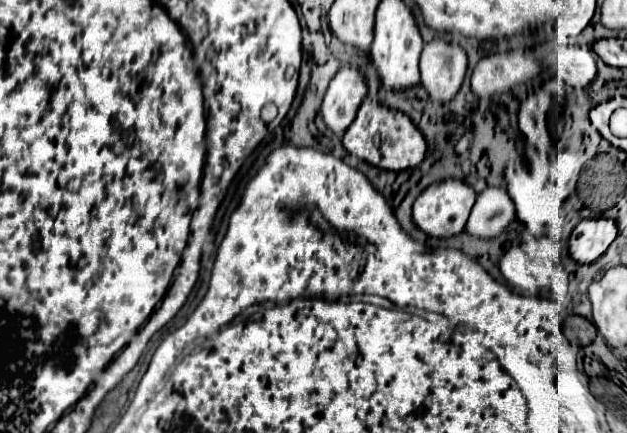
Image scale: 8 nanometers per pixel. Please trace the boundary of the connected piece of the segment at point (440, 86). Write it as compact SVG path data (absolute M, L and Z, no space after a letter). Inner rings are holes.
M433 38L425 44L419 60L421 86L427 90L429 100L449 102L455 98L467 70L467 54L457 44L447 44Z

